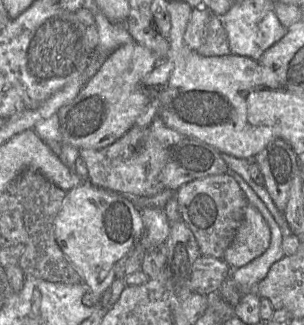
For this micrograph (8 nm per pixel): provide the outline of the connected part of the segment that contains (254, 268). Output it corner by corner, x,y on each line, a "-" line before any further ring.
232,173
237,183
246,195
249,203
261,213
270,229
270,243
268,248
258,257
249,263
231,270
231,275
237,279
237,283
244,287
252,287
260,282
268,273
270,267
284,257
282,250
283,232
275,221
274,217
257,196
254,190
245,182
245,180
236,173

